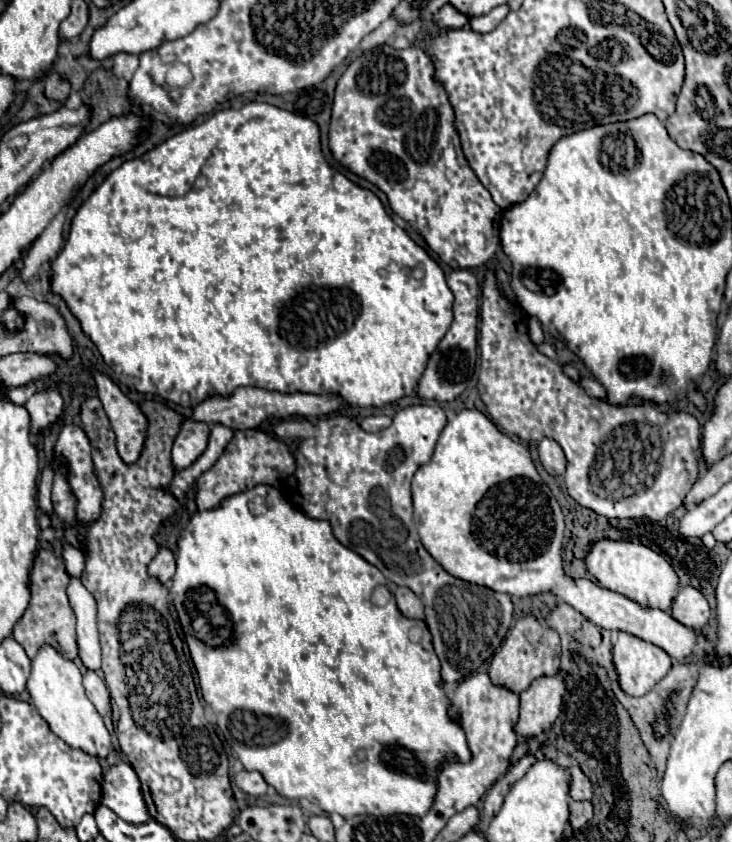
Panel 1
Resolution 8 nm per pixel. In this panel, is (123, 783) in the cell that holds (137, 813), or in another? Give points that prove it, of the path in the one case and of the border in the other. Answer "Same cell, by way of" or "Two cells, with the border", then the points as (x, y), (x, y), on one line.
Same cell, by way of (132, 800)

